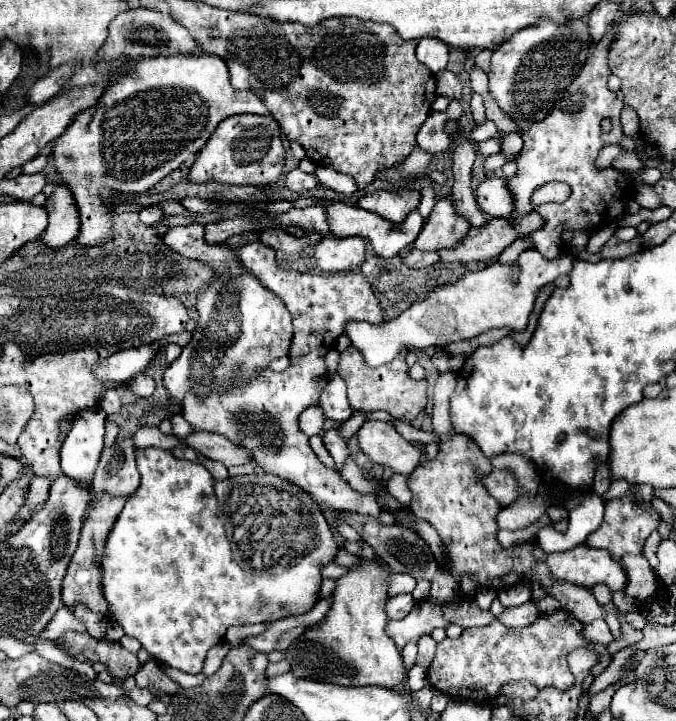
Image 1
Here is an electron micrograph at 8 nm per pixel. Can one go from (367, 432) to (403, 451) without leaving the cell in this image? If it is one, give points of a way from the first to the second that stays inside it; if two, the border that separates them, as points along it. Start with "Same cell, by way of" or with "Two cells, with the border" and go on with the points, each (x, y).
Same cell, by way of (385, 440)

